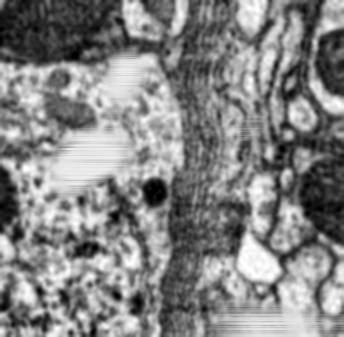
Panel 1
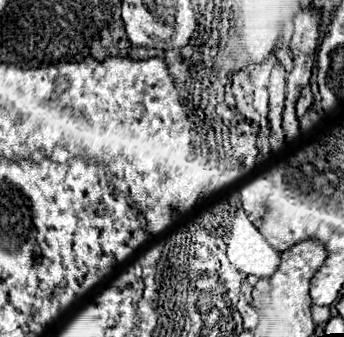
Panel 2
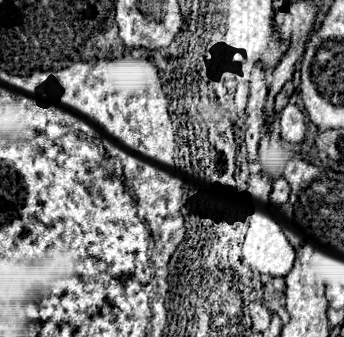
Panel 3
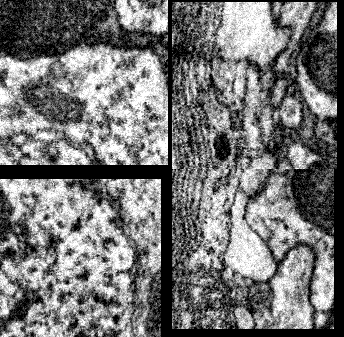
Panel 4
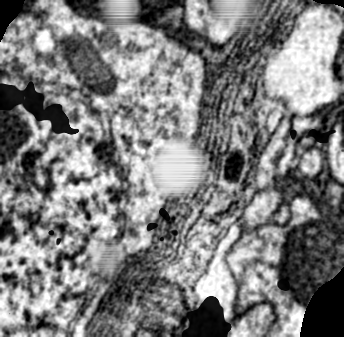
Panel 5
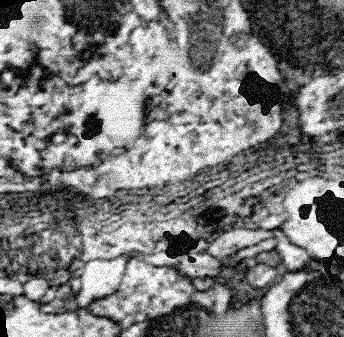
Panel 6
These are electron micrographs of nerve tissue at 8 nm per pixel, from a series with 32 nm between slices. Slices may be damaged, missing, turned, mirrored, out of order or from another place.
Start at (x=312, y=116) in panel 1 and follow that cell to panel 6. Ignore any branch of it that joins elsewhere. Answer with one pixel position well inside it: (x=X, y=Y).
(x=261, y=275)

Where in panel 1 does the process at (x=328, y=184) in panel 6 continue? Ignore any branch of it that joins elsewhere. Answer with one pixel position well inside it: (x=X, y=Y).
(x=253, y=0)

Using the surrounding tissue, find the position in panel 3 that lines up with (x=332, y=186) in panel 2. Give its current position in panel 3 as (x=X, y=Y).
(x=336, y=213)

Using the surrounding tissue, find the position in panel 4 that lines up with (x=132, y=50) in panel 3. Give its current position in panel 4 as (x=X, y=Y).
(x=133, y=37)

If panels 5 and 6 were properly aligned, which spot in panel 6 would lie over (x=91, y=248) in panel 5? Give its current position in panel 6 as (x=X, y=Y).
(x=60, y=151)

